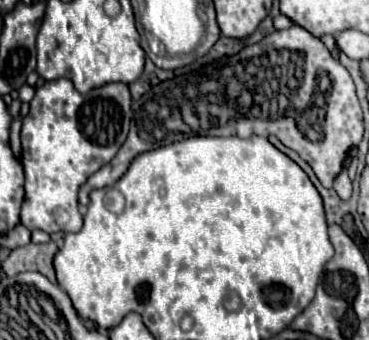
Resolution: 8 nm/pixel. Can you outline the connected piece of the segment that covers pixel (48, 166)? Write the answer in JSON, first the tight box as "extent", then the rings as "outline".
{"extent":[21,78,133,234],"outline":[[[67,78],[47,80],[37,88],[31,100],[31,110],[25,116],[21,128],[21,144],[23,144],[21,162],[25,168],[25,192],[27,192],[27,202],[23,202],[21,208],[21,224],[25,228],[29,230],[39,228],[47,234],[59,230],[61,232],[81,230],[83,218],[79,214],[77,190],[91,174],[95,174],[103,164],[107,164],[117,154],[117,150],[127,138],[131,116],[133,116],[131,92],[129,86],[123,82],[93,88],[89,94],[79,94]]]}

